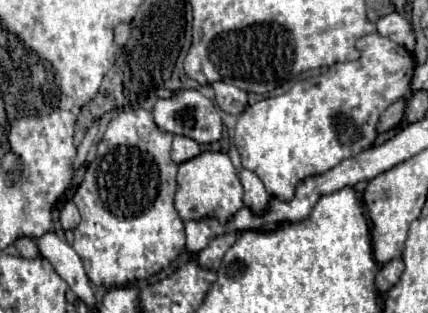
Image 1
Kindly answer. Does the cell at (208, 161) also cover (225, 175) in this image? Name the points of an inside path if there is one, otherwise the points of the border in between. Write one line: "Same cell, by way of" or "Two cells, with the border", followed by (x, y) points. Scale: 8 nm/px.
Same cell, by way of (225, 169)

